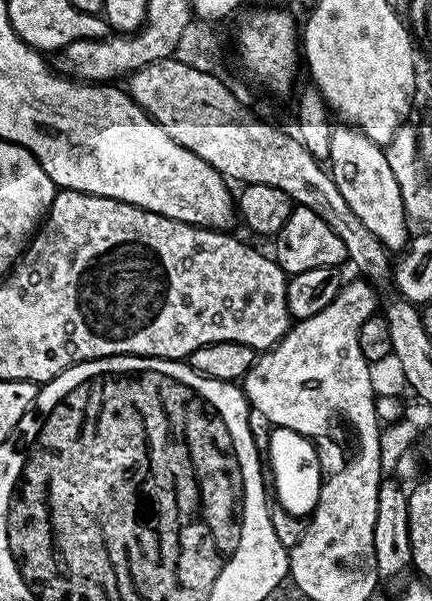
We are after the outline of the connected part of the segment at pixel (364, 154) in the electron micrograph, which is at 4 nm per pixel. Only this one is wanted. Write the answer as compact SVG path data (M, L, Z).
M343 121L337 122L330 133L330 153L326 167L346 205L350 205L354 212L354 217L358 217L358 221L362 221L362 225L366 225L366 229L370 229L370 233L374 233L374 237L378 237L378 241L382 241L389 252L403 252L410 243L410 220L404 211L398 177L394 177L394 169L390 169L390 161L386 161L384 147L370 141L370 137L366 137L366 133L357 127L349 127Z

